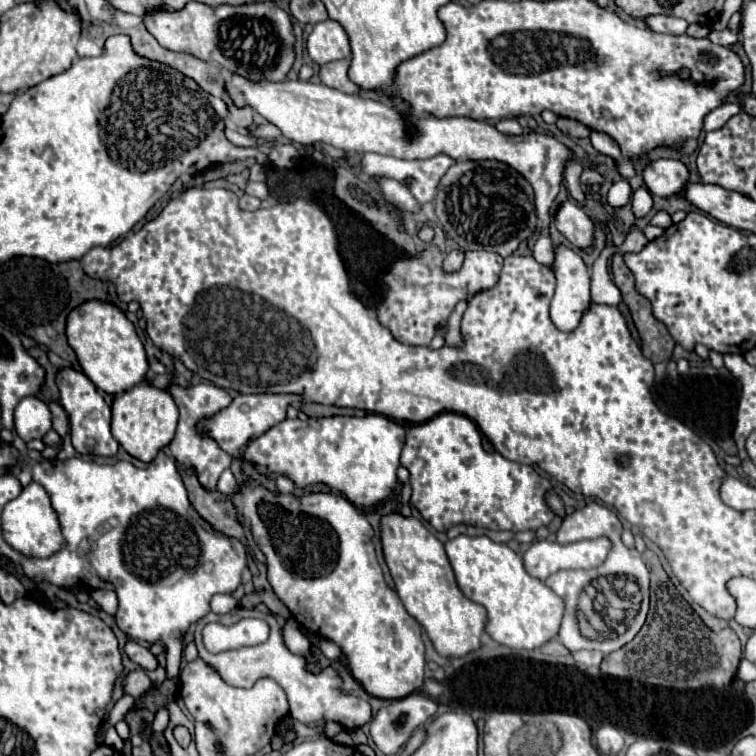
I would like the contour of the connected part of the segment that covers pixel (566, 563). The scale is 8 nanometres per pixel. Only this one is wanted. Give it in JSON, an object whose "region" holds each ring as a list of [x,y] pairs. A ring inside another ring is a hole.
{"region":[[[606,537],[592,541],[578,541],[570,545],[560,545],[552,541],[534,541],[524,553],[526,571],[532,577],[544,581],[548,575],[562,569],[592,569],[604,563],[612,543]]]}

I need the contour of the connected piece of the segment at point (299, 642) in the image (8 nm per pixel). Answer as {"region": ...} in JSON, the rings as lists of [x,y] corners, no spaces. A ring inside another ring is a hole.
{"region":[[[288,619],[286,627],[282,629],[282,637],[284,637],[286,647],[288,647],[292,653],[304,655],[304,657],[310,655],[310,641],[306,639],[306,635],[302,633],[300,625],[298,625],[294,619]]]}

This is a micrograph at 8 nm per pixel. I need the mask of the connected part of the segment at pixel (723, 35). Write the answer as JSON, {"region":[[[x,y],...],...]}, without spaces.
{"region":[[[724,29],[724,31],[712,31],[708,35],[708,39],[712,43],[716,43],[716,45],[722,45],[722,47],[732,47],[732,45],[738,43],[738,35],[736,33],[730,33],[728,29]]]}

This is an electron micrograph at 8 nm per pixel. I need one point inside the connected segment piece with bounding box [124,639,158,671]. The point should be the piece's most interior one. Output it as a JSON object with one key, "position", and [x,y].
{"position":[140,655]}

